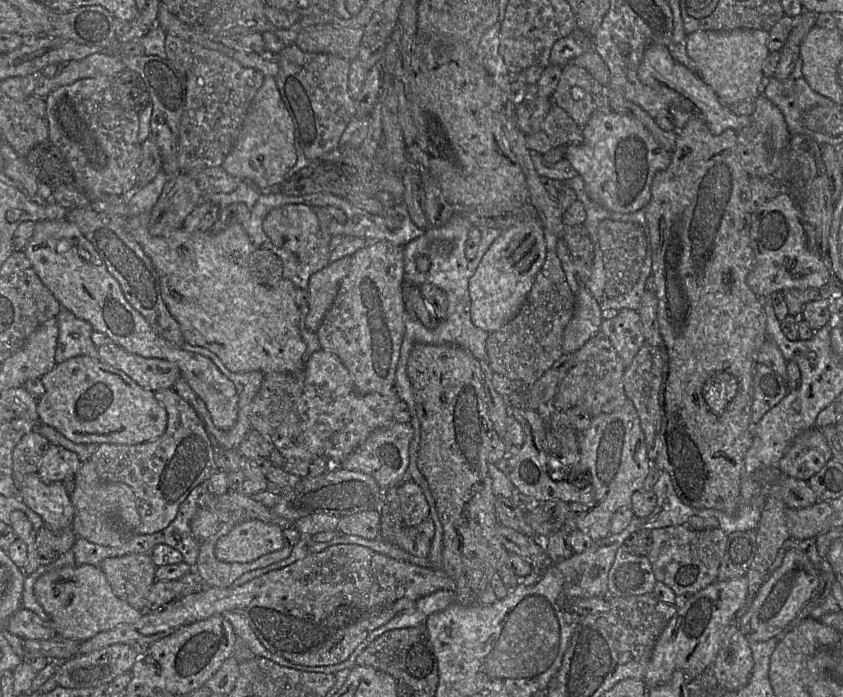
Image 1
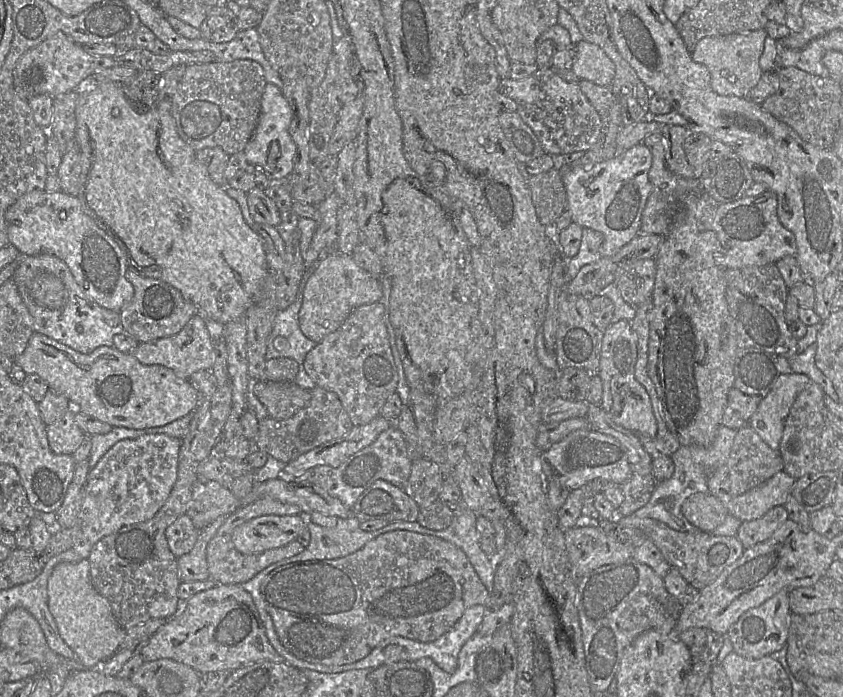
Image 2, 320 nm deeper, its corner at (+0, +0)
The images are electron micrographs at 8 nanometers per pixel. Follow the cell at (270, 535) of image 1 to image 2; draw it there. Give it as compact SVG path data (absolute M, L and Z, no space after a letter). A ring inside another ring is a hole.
M265 515L249 520L235 528L233 546L243 555L261 554L285 546L297 541L297 537L307 529L308 515Z

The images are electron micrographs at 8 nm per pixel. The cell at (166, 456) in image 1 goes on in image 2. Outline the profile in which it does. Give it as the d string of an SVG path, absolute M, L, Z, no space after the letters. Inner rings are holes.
M166 434L124 439L110 448L89 471L81 510L71 527L72 548L81 559L88 559L101 538L155 516L176 483L181 443L181 439Z

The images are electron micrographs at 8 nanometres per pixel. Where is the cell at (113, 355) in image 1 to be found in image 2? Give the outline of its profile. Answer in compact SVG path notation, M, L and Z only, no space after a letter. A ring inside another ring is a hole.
M200 310L199 314L193 316L177 334L140 343L131 354L144 365L159 364L170 368L176 376L183 379L189 379L198 371L211 371L216 358L215 342Z

